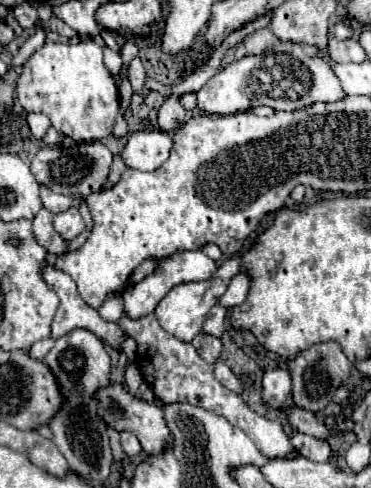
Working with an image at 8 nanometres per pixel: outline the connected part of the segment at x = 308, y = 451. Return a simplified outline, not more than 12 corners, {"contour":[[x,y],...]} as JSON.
{"contour":[[296,432],[290,442],[300,456],[328,462],[328,442]]}

